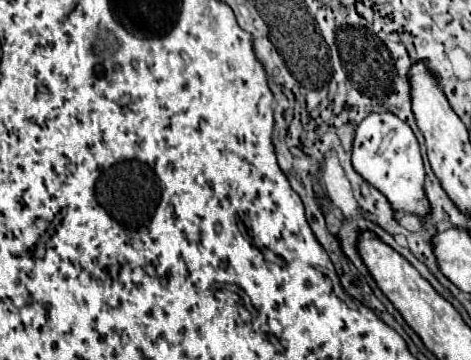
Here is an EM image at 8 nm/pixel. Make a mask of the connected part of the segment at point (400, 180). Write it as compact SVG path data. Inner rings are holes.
M371 113L359 123L353 141L353 167L365 181L375 185L389 199L397 219L405 213L425 215L429 211L429 203L423 193L425 173L417 137L411 127L393 113Z

